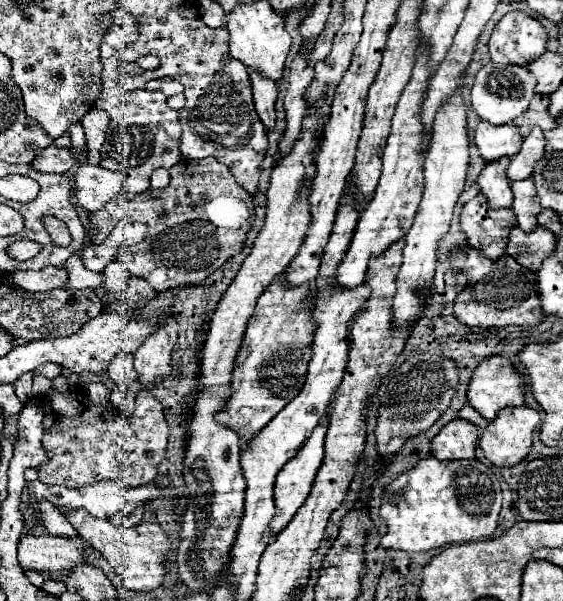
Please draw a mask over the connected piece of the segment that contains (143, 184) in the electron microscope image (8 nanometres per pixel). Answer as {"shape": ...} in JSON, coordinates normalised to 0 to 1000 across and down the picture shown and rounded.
{"shape":[[[183,135],[183,151],[172,165],[172,178],[190,185],[194,215],[179,248],[179,278],[222,288],[222,318],[254,321],[265,314],[265,295],[272,281],[300,281],[321,265],[318,228],[321,208],[314,185],[297,175],[297,161],[286,151],[218,148],[215,138]]]}

